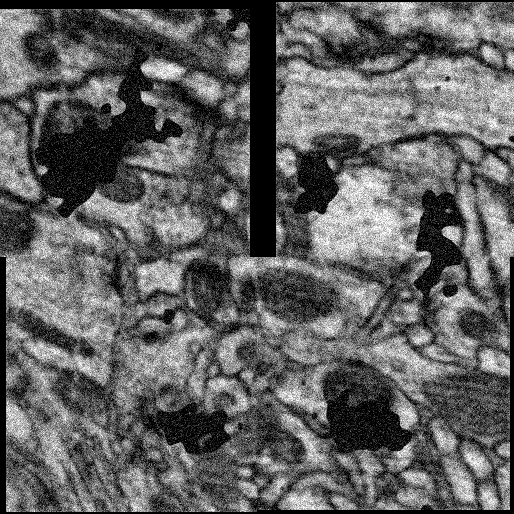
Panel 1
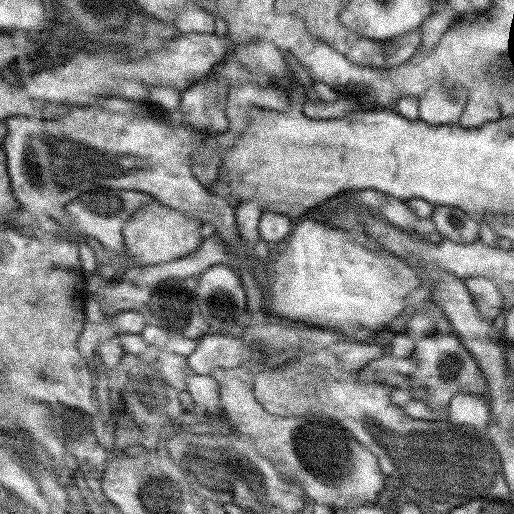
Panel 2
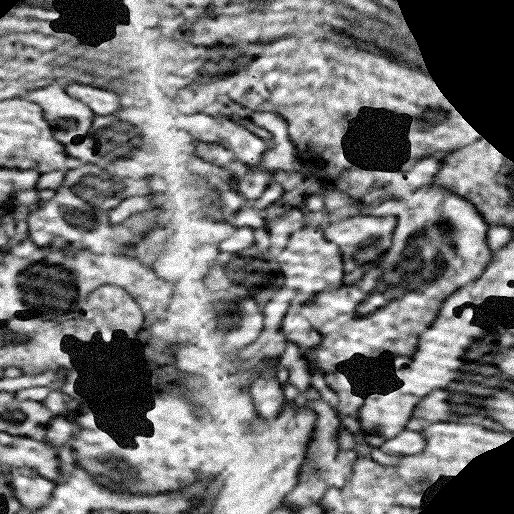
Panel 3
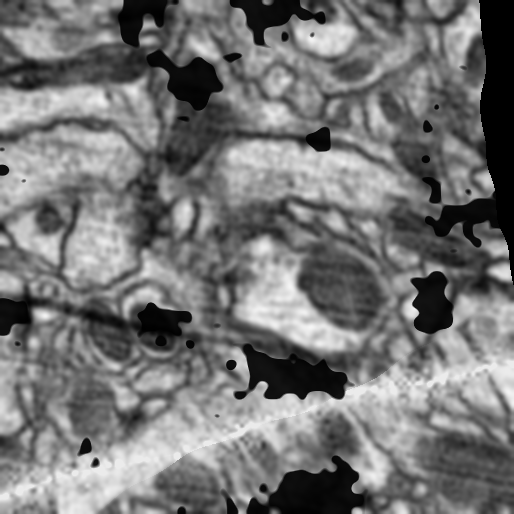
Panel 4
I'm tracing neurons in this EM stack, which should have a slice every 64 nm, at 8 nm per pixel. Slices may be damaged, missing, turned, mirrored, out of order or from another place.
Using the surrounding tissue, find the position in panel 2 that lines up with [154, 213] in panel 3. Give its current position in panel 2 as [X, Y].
[183, 423]

